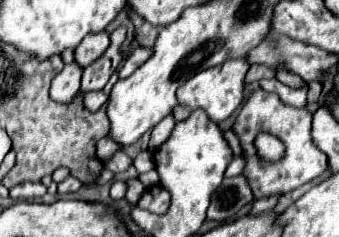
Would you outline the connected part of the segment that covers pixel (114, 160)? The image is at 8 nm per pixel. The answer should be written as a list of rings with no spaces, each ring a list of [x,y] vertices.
[[[123,150],[118,151],[108,161],[103,162],[104,168],[109,169],[114,174],[127,170],[133,164],[133,159],[123,152]]]

